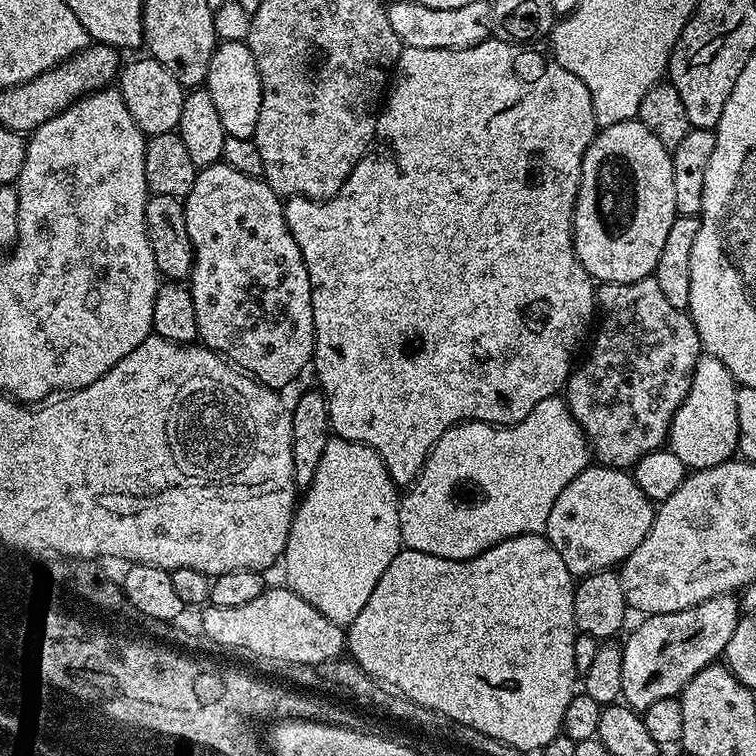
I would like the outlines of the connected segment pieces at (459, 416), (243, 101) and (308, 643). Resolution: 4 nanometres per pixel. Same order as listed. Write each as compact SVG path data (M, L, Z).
M489 38L480 44L475 44L473 48L463 48L462 50L404 48L394 69L396 75L394 83L387 89L386 99L383 101L376 122L376 139L373 140L368 153L354 166L354 170L346 178L342 190L338 190L338 194L334 194L328 200L307 200L304 196L294 196L283 201L284 217L288 223L288 229L294 242L298 242L298 246L302 250L302 258L306 262L306 270L312 287L312 309L314 310L314 330L316 331L314 369L316 368L316 376L320 379L319 391L324 393L328 403L328 417L332 423L332 432L341 440L353 440L375 450L382 458L390 478L398 486L411 486L416 481L416 475L422 470L428 457L428 451L438 442L438 438L442 438L442 434L446 434L446 430L450 430L456 424L479 422L511 426L522 422L522 418L526 418L526 414L530 414L530 410L534 410L534 406L538 406L538 402L557 395L568 383L568 376L574 367L572 355L575 354L576 347L579 346L580 339L583 338L584 331L588 328L588 323L590 323L590 328L598 312L596 307L597 285L582 266L582 262L578 262L572 245L572 211L576 205L576 195L582 176L582 158L598 131L594 118L592 95L590 90L586 90L586 86L581 80L574 78L574 74L570 74L570 70L563 68L551 55L543 56L542 53L535 52L532 48L535 47L525 46L520 42L509 42L503 38Z
M228 38L217 45L212 52L205 85L218 109L224 132L234 138L253 139L262 104L262 86L257 62L245 41Z
M287 586L265 587L258 598L242 606L208 606L201 612L204 613L200 616L200 628L210 643L232 652L249 652L276 664L315 666L337 659L346 648L345 629L324 617Z

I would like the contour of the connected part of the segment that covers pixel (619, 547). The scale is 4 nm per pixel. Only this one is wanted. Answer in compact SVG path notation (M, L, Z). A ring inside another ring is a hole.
M589 466L558 494L554 510L550 510L546 535L562 562L566 562L566 570L573 578L583 578L624 561L646 538L653 519L654 502L642 494L631 471Z

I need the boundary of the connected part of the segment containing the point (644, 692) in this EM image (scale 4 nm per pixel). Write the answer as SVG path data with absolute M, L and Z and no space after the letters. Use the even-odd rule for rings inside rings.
M732 594L715 596L681 612L645 615L622 644L623 703L643 714L662 698L679 697L694 674L723 657L726 642L734 635L741 615L740 601Z

